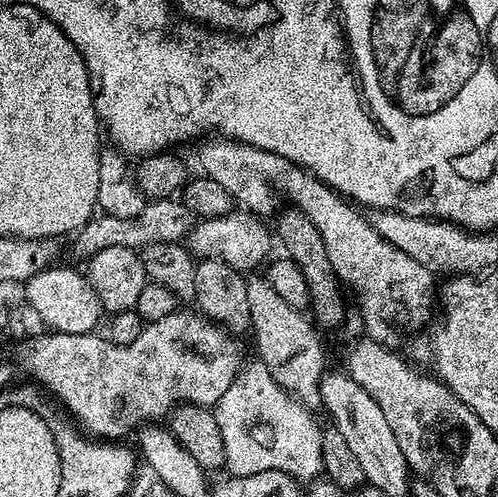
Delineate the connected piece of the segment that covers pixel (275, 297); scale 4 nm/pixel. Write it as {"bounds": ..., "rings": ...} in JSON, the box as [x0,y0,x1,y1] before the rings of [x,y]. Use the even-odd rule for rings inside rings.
{"bounds":[246,273,326,409],"rings":[[[251,273],[246,279],[246,285],[248,286],[250,332],[254,334],[259,361],[268,368],[273,380],[283,389],[292,393],[307,408],[319,409],[322,406],[319,382],[325,375],[326,366],[324,366],[324,350],[316,332],[317,327],[308,316],[307,318],[304,316],[306,314],[301,309],[296,309],[285,302],[284,298],[281,298],[280,294],[273,289],[272,284],[266,280],[265,275]]]}

